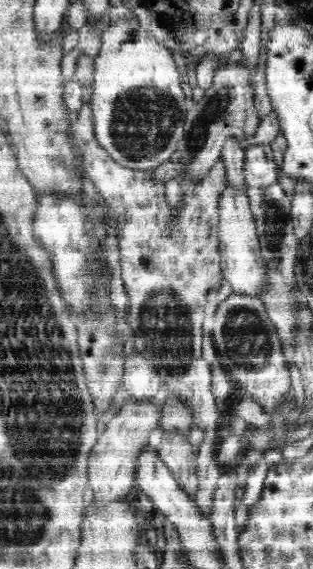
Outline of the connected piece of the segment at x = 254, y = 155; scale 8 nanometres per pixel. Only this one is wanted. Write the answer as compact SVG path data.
M268 143L252 145L245 150L245 181L248 187L265 187L278 182L276 163Z

